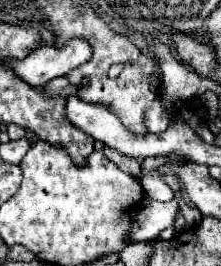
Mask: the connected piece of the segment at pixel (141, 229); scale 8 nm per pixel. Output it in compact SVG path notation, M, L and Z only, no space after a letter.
M144 198L144 202L138 206L138 214L130 226L128 232L128 242L144 242L144 240L154 240L162 230L174 224L178 212L178 202L158 202L152 198Z

